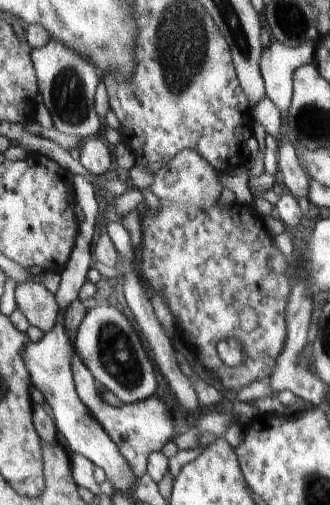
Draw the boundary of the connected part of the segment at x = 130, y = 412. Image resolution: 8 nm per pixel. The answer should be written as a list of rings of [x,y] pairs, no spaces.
[[[73,352],[71,358],[71,371],[74,386],[79,399],[87,406],[90,414],[99,422],[109,439],[116,445],[120,454],[130,465],[135,478],[142,477],[148,472],[148,457],[154,451],[161,451],[163,446],[174,440],[173,422],[167,404],[163,403],[157,396],[143,400],[131,405],[123,405],[121,408],[113,408],[101,398],[101,392],[95,386],[97,382],[93,379],[91,372],[82,364],[80,357]]]

